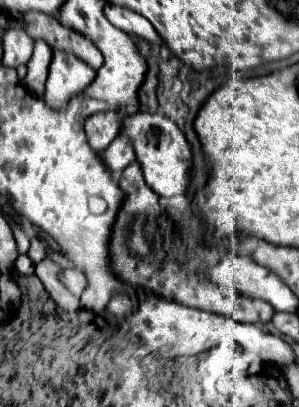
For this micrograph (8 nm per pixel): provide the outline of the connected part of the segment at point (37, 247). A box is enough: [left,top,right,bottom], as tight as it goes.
[28,237,44,263]

